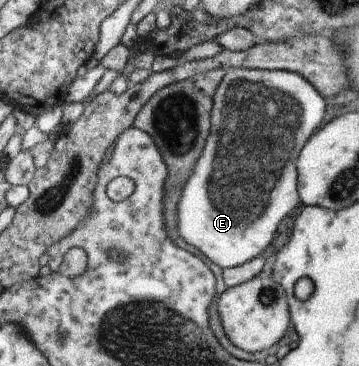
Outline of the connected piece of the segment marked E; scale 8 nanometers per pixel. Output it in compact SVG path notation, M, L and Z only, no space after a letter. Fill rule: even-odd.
M233 68L227 70L227 75L224 77L223 83L219 86L219 90L215 94L216 96L216 112L212 114L212 140L208 140L208 148L204 150L204 156L200 158L200 164L196 166L196 172L192 174L192 180L188 180L186 184L186 190L184 190L184 196L182 196L182 202L180 202L180 234L184 236L186 242L190 242L193 246L199 249L206 257L208 257L213 263L219 265L221 268L239 267L262 254L268 254L269 251L275 246L274 236L277 235L278 228L280 228L280 222L284 216L288 216L296 204L298 204L298 192L296 192L296 158L298 158L298 152L300 148L304 146L304 143L310 138L314 128L320 126L322 122L322 116L324 116L324 102L322 98L314 92L314 86L310 82L306 82L304 77L301 77L298 73L293 71L281 71L281 70L266 70L266 69L245 69L245 68ZM290 98L294 98L300 106L300 112L296 122L294 124L288 124L288 112L286 112L286 104L290 102Z

